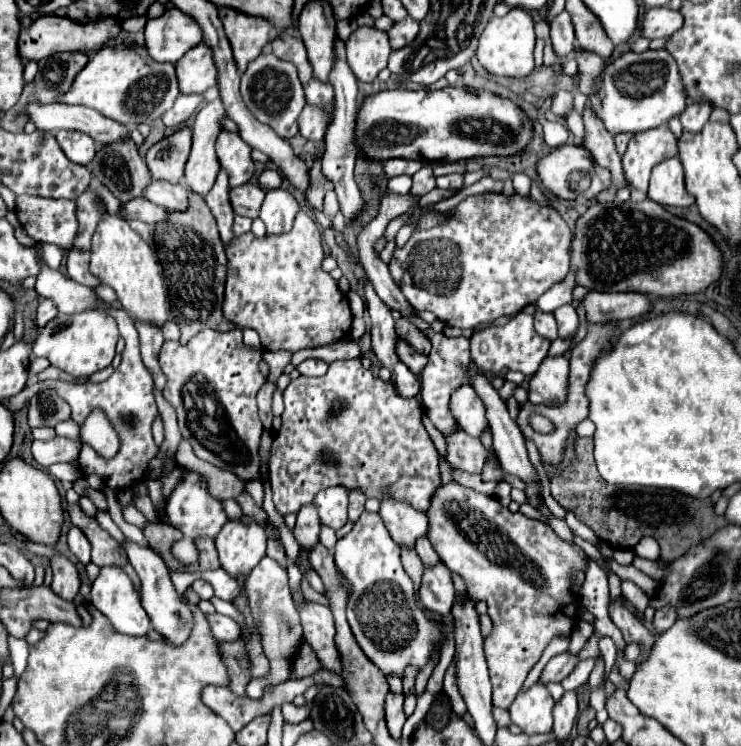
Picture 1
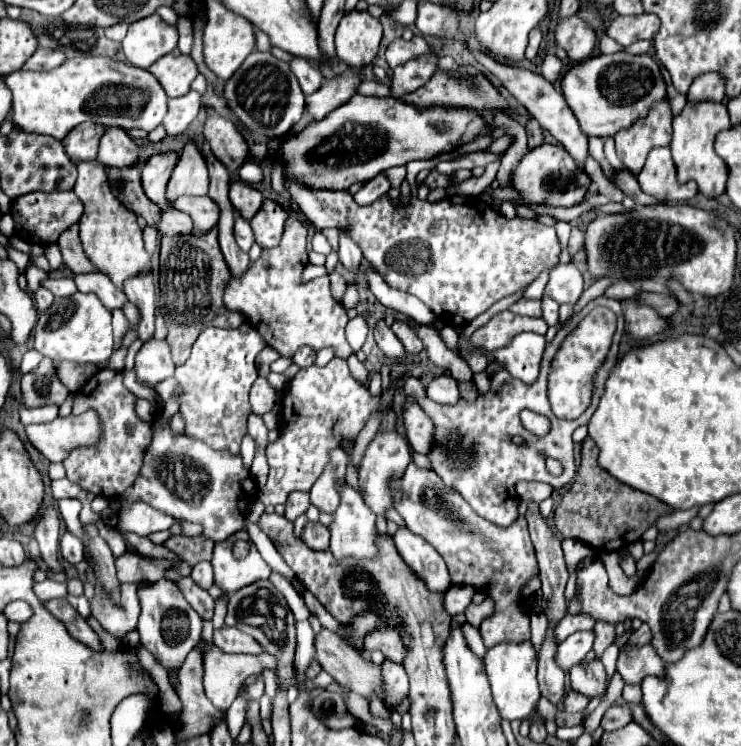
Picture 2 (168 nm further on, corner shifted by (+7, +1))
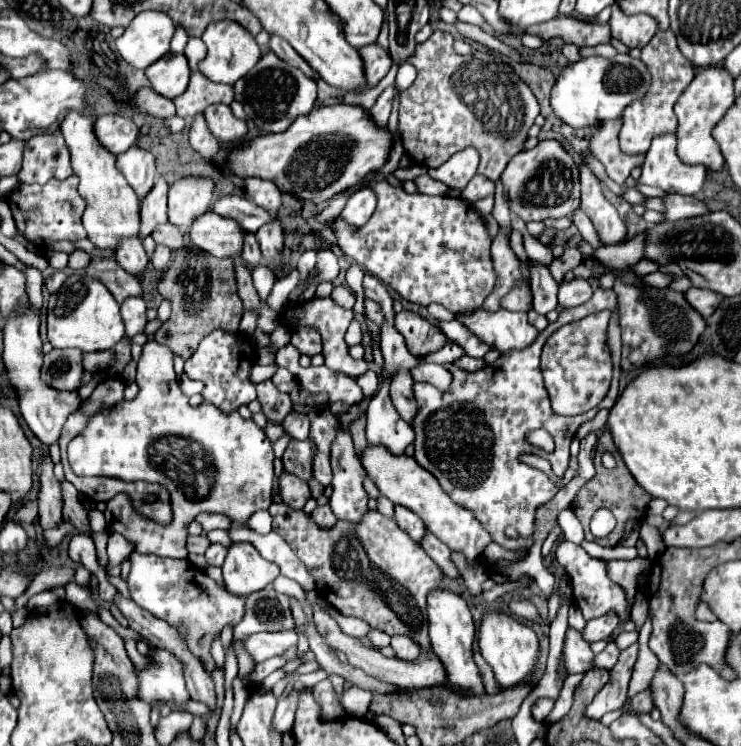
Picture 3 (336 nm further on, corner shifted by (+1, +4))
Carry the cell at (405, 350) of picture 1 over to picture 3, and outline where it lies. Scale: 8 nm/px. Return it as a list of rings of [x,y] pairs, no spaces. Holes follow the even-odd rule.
[[[365,299],[365,315],[381,327],[381,323],[383,323],[383,315],[381,315],[381,307],[377,307],[377,303]]]

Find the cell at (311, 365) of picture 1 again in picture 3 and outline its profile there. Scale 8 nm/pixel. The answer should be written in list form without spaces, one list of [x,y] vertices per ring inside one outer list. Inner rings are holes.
[[[299,329],[291,335],[291,343],[299,349],[299,353],[303,355],[319,355],[321,353],[321,335],[317,335],[317,331],[313,329]]]

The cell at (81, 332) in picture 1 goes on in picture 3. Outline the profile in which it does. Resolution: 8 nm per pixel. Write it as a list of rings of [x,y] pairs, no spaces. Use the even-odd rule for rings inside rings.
[[[73,273],[65,285],[49,297],[47,307],[47,337],[53,349],[81,349],[83,353],[113,349],[125,335],[125,327],[119,315],[119,303],[113,299],[109,289],[89,279],[85,273]]]

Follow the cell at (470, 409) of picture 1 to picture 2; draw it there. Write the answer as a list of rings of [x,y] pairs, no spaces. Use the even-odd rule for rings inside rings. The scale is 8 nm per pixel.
[[[445,372],[435,374],[429,380],[429,384],[427,384],[427,396],[431,396],[439,404],[455,404],[461,398],[455,378],[445,374]]]

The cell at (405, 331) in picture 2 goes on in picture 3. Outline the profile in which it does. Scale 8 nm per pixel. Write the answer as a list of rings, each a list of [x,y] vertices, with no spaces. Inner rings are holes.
[[[411,311],[397,313],[395,327],[405,337],[405,343],[413,355],[427,355],[439,351],[447,341],[447,337],[435,325]]]

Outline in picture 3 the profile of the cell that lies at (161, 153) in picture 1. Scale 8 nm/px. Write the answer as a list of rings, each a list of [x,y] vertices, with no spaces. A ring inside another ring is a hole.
[[[159,177],[153,185],[153,191],[141,199],[141,239],[151,235],[155,225],[167,219],[167,189],[169,185],[165,177]]]

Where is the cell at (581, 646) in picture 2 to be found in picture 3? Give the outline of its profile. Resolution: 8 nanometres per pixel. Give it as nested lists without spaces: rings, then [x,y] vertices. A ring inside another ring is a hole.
[[[607,613],[603,617],[597,617],[593,621],[587,621],[587,625],[581,631],[581,635],[583,635],[583,639],[587,643],[595,643],[595,641],[601,641],[601,639],[607,639],[617,625],[619,625],[617,615],[615,613]]]

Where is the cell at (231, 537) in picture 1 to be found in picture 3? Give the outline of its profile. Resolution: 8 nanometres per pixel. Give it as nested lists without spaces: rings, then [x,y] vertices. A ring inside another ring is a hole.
[[[231,543],[223,563],[223,579],[229,593],[245,597],[271,585],[275,577],[279,577],[277,565],[261,559],[251,543]]]

